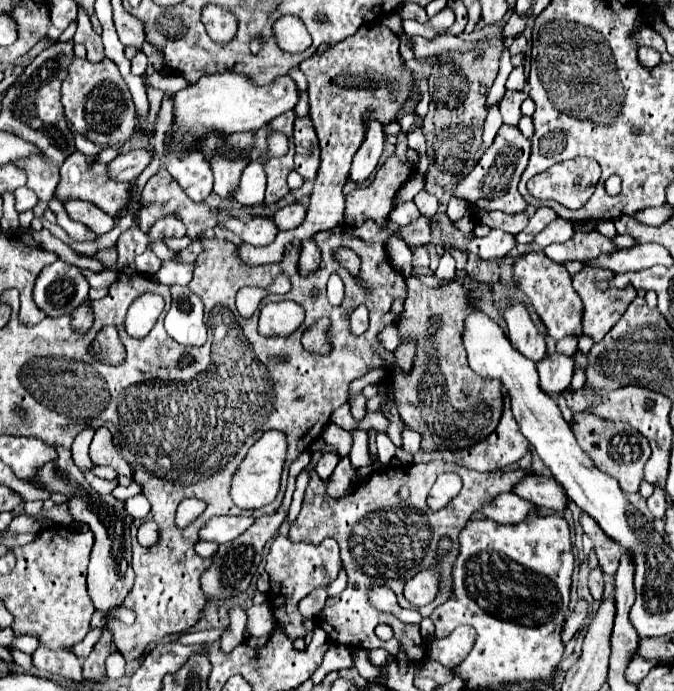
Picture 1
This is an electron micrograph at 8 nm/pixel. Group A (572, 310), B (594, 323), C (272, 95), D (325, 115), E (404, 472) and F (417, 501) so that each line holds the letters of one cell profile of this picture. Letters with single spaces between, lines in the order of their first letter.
A
B
C
D
E F

